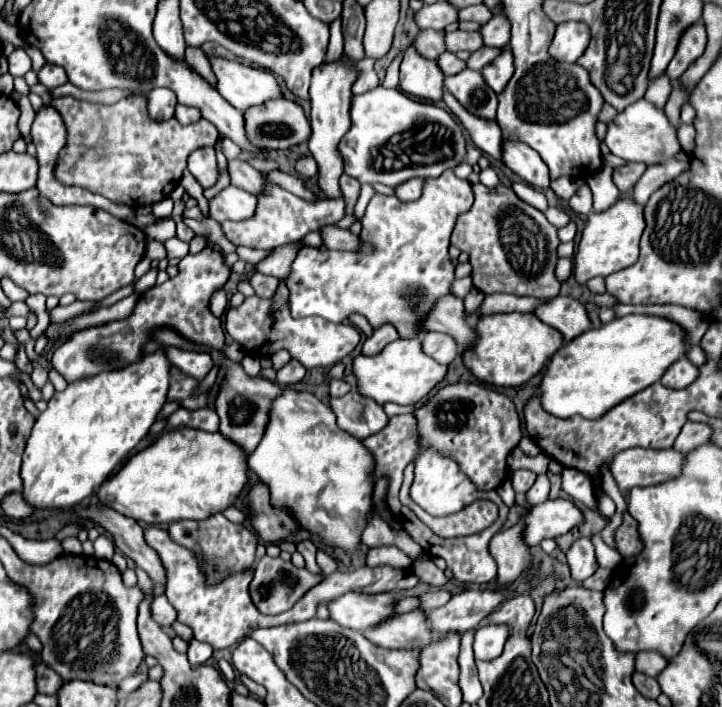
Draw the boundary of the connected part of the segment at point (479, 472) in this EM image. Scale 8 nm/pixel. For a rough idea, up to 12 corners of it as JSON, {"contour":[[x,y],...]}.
{"contour":[[445,385],[415,411],[423,445],[479,489],[521,439],[509,397]]}

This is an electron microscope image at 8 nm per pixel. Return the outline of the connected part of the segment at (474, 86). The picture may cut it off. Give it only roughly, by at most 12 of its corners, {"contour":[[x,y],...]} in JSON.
{"contour":[[481,71],[445,77],[471,113],[495,119],[497,95]]}

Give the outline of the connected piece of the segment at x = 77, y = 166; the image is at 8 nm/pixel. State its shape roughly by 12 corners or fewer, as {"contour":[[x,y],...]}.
{"contour":[[53,99],[55,177],[135,209],[177,187],[215,125]]}

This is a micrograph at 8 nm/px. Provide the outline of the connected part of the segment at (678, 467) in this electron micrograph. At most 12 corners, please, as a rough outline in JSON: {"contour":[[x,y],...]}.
{"contour":[[633,447],[611,465],[617,485],[661,485],[677,479],[677,449]]}

